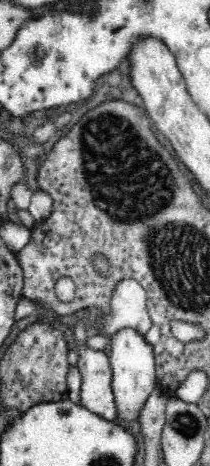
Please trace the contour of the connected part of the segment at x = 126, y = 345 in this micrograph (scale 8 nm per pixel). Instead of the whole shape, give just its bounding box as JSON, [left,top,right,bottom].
[109,330,159,425]

